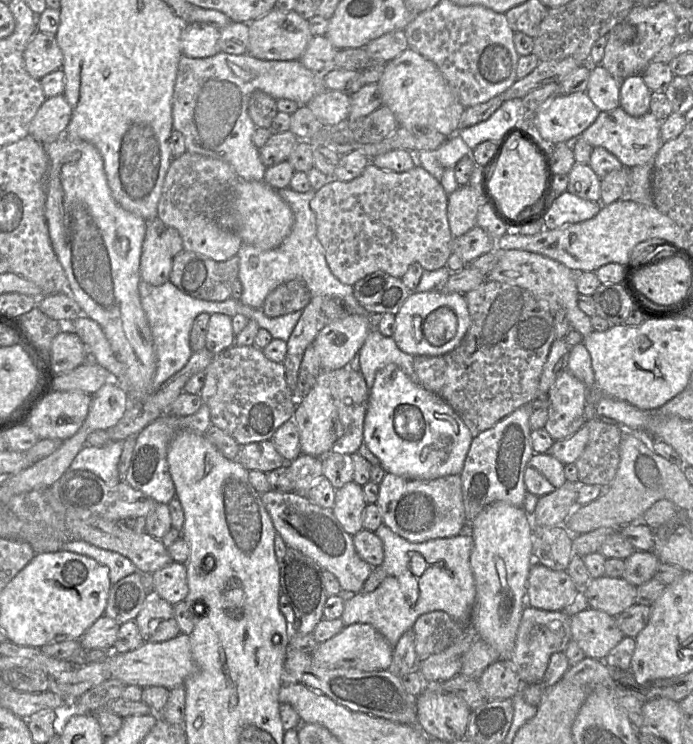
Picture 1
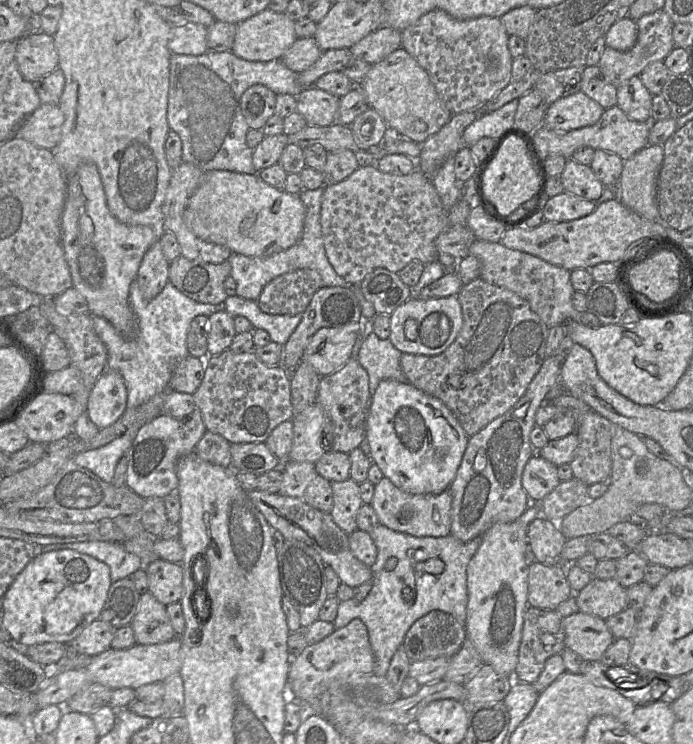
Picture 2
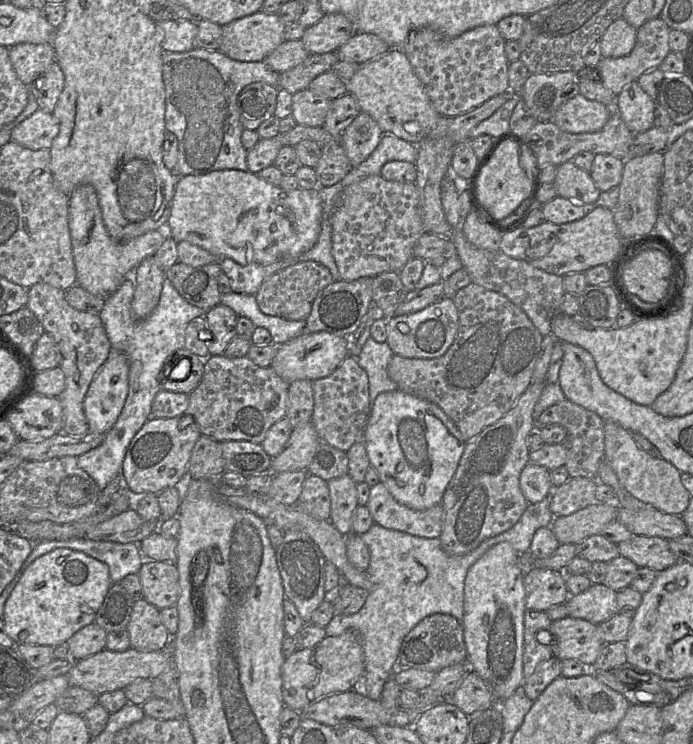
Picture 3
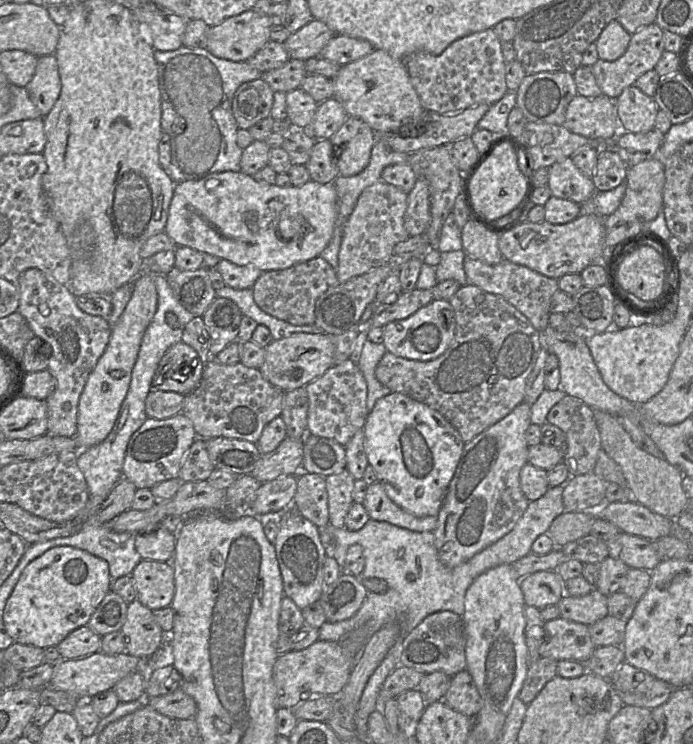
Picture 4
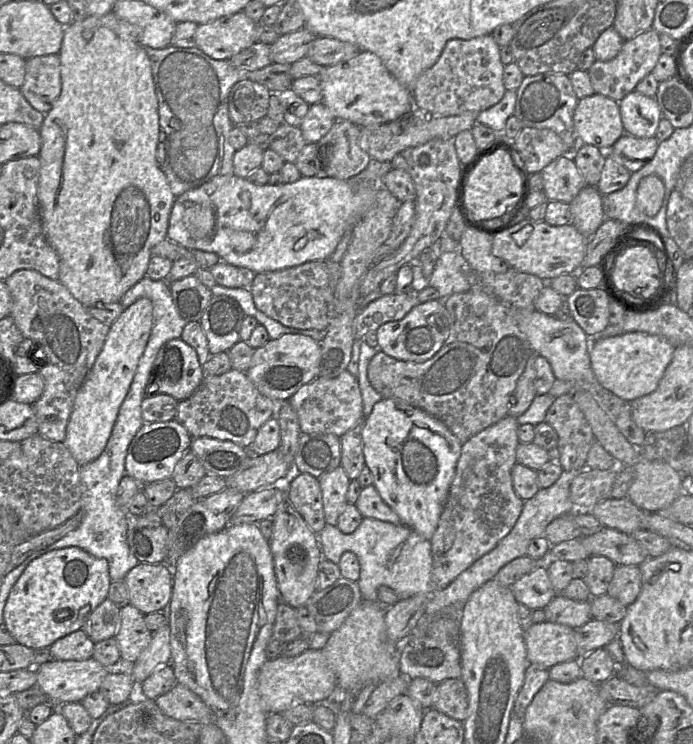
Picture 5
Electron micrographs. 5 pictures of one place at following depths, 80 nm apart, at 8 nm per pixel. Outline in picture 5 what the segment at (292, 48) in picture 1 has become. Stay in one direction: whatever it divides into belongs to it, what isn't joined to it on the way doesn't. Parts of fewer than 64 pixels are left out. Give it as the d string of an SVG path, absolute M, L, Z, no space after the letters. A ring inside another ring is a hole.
M244 12L199 24L196 47L215 60L229 60L258 40L257 23Z

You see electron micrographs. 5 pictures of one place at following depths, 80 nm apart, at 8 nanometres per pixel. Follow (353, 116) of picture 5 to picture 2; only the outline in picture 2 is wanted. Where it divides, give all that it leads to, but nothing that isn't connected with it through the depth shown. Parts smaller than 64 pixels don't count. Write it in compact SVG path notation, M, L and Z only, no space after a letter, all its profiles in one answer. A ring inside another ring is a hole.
M402 47L373 64L360 85L370 108L375 109L384 118L389 131L418 144L424 143L437 133L452 116L427 72Z

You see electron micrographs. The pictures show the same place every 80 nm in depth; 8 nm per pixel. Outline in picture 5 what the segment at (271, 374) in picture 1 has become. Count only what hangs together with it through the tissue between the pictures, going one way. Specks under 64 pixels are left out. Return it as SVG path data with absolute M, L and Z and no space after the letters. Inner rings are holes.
M230 369L220 375L206 375L197 390L179 401L175 419L193 437L211 437L230 440L248 449L259 428L271 417L277 416L278 401L262 395L245 372Z

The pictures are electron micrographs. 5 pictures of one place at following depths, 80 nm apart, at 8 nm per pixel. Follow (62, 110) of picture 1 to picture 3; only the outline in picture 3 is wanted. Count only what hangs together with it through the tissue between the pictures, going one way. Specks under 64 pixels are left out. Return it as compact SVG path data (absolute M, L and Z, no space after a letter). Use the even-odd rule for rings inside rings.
M38 109L12 130L11 141L32 150L49 149L58 132L54 115Z

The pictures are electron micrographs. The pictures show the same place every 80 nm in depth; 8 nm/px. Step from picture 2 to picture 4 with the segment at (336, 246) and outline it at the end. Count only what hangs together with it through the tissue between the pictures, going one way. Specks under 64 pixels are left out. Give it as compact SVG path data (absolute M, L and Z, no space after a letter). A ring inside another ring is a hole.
M383 180L363 190L343 229L336 269L339 283L388 263L394 246L409 238L404 227L407 197L407 193Z

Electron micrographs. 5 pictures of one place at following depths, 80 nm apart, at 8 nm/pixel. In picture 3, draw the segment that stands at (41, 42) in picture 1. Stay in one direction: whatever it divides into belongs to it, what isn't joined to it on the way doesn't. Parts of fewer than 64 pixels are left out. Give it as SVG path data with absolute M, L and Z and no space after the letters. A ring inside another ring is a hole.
M19 43L9 48L9 56L18 78L27 86L55 61L52 43Z

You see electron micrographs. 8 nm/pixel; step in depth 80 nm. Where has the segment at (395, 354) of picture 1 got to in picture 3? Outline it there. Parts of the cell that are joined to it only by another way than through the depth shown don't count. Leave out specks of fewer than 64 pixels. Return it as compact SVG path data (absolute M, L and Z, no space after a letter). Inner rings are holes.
M370 336L356 358L368 375L370 411L380 393L398 390L397 384L387 374L387 366L393 355L387 342L378 343Z

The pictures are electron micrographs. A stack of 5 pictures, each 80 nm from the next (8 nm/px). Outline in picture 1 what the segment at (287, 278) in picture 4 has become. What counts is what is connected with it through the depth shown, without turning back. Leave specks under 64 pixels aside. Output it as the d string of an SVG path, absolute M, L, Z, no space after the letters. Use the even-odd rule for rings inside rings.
M290 280L277 286L265 298L262 311L270 318L303 310L312 295L302 280Z

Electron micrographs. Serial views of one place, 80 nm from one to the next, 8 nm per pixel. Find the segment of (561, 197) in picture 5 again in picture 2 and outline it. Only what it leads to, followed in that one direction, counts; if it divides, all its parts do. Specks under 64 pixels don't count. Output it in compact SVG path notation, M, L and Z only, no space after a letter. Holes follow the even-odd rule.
M567 158L561 180L564 192L587 200L598 201L604 191L604 184L596 177L589 165Z

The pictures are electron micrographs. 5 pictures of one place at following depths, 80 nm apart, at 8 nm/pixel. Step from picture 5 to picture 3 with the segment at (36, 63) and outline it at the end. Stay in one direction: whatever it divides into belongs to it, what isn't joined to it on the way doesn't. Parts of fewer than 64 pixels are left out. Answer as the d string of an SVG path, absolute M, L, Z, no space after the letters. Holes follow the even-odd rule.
M54 61L29 87L36 97L39 109L52 113L65 84L64 73Z

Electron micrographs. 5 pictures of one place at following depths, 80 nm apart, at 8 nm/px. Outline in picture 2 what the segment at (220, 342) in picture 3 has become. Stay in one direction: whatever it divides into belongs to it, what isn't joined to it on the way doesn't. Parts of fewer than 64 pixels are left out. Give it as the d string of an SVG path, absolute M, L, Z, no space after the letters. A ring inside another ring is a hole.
M226 311L208 317L207 356L215 356L229 349L235 337L234 317Z

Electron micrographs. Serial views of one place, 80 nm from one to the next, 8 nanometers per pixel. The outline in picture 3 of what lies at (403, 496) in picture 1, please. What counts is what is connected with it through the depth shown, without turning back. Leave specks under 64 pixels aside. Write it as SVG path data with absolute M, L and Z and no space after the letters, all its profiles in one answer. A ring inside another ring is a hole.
M379 482L371 487L367 508L374 523L422 538L439 538L444 521L441 504L427 510L414 510L397 502L387 487Z

